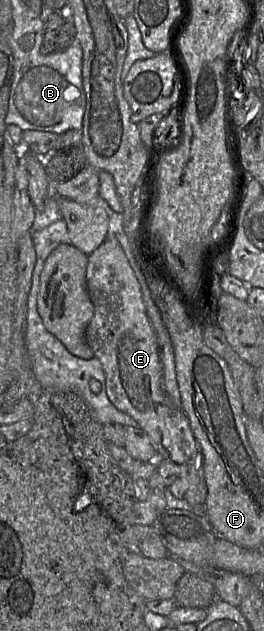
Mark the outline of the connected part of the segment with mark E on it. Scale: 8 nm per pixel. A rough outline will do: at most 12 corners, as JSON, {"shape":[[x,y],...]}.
{"shape":[[116,239],[88,255],[85,338],[109,400],[177,464],[196,515],[199,446],[165,404],[161,346]]}

